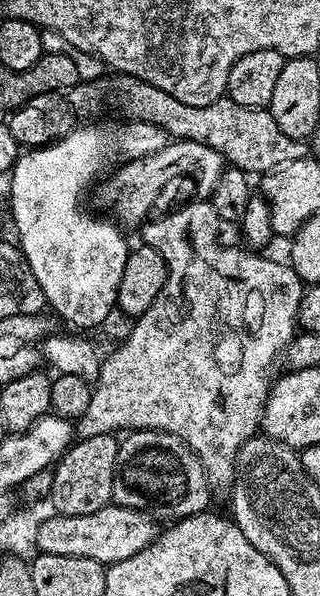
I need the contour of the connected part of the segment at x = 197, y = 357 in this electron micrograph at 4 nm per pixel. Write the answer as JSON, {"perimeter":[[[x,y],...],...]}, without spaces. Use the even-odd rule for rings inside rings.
{"perimeter":[[[198,198],[195,204],[186,204],[159,220],[150,218],[141,225],[141,243],[152,246],[162,255],[166,263],[166,281],[160,290],[158,297],[144,310],[144,314],[133,321],[134,329],[126,336],[126,341],[111,354],[110,357],[101,361],[101,368],[97,380],[92,384],[94,393],[92,402],[88,402],[88,410],[76,421],[77,439],[96,438],[96,434],[118,434],[121,428],[125,430],[149,430],[151,432],[167,432],[176,438],[180,438],[192,451],[198,455],[199,462],[206,471],[206,480],[210,484],[210,491],[215,497],[225,497],[234,487],[236,465],[238,463],[238,450],[244,446],[244,442],[259,431],[264,406],[270,396],[272,387],[272,375],[270,367],[274,359],[285,353],[286,347],[296,335],[298,328],[298,307],[302,301],[304,281],[298,277],[296,270],[289,263],[281,264],[278,260],[269,260],[266,254],[259,254],[254,250],[247,250],[245,247],[225,248],[218,244],[218,227],[220,221],[218,212],[214,209],[213,203]]]}

